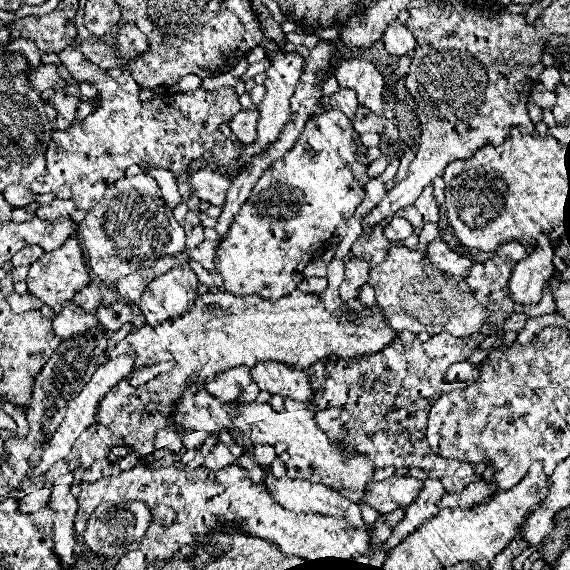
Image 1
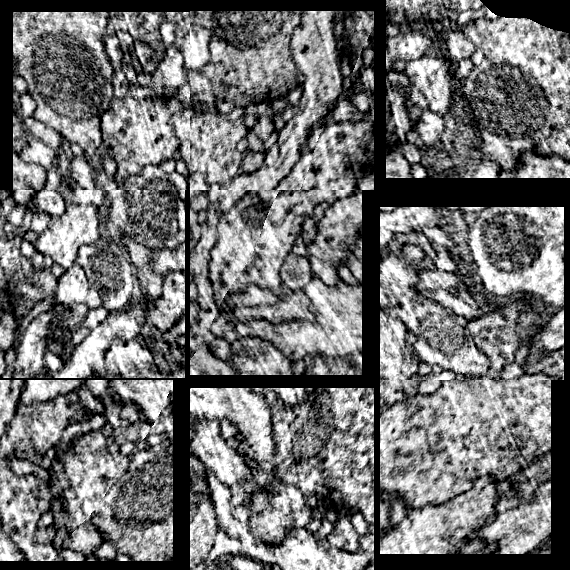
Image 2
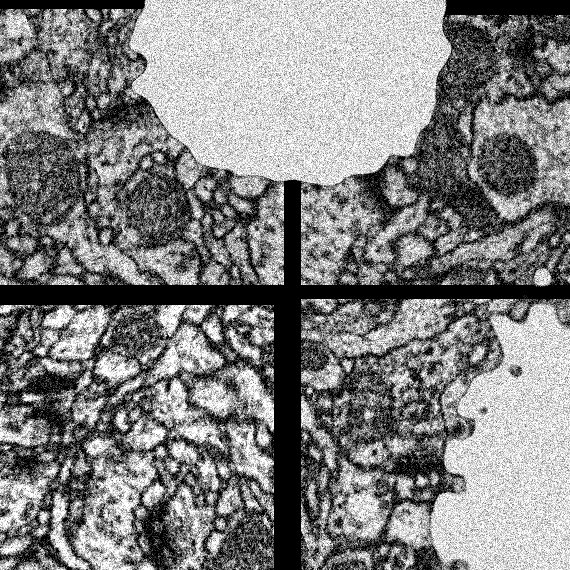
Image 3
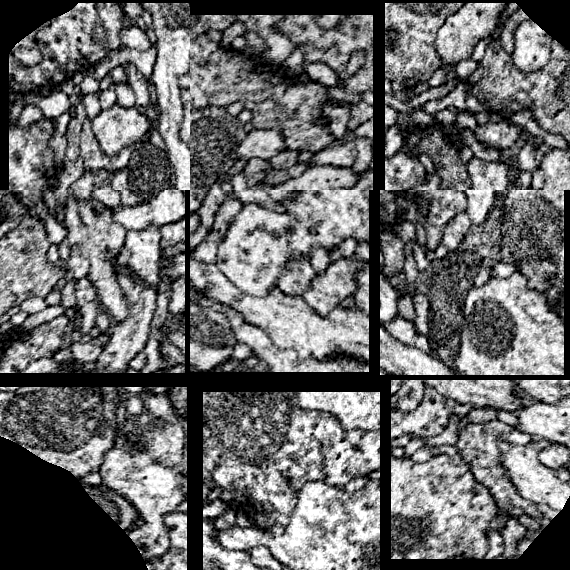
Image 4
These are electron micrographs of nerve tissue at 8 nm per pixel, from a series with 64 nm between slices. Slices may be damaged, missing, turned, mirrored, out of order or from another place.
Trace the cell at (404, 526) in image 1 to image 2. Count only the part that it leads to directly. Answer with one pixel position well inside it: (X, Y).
(344, 536)

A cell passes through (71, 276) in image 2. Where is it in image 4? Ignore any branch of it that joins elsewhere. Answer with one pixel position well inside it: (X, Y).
(106, 190)

